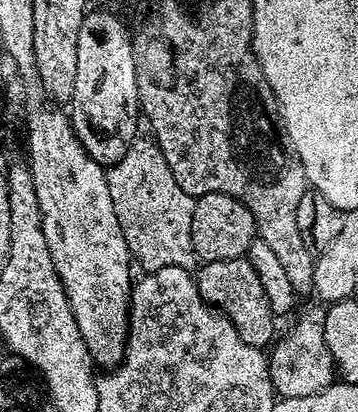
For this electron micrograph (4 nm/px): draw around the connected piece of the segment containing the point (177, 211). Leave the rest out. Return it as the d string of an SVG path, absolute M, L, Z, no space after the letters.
M135 139L130 149L124 154L124 158L109 165L106 174L108 194L112 194L116 218L122 227L126 245L131 257L137 263L139 260L146 267L147 273L152 273L164 266L193 269L196 264L194 247L192 246L192 210L194 209L195 197L180 190L180 182L176 182L176 178L172 178L172 170L168 170L168 162L164 162L164 154L153 139L142 139Z

